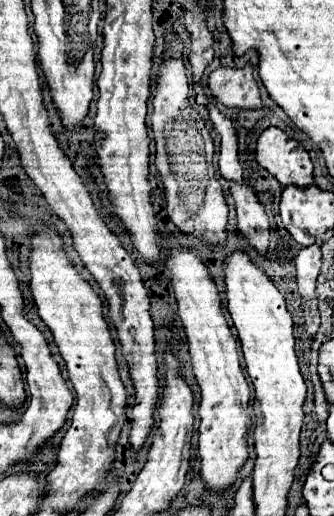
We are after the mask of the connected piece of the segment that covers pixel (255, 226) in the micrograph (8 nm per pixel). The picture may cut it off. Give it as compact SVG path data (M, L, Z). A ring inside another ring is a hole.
M230 181L230 193L236 201L238 231L248 237L252 247L256 247L260 253L266 253L270 223L268 223L264 203L258 199L254 187L248 181L242 183Z

